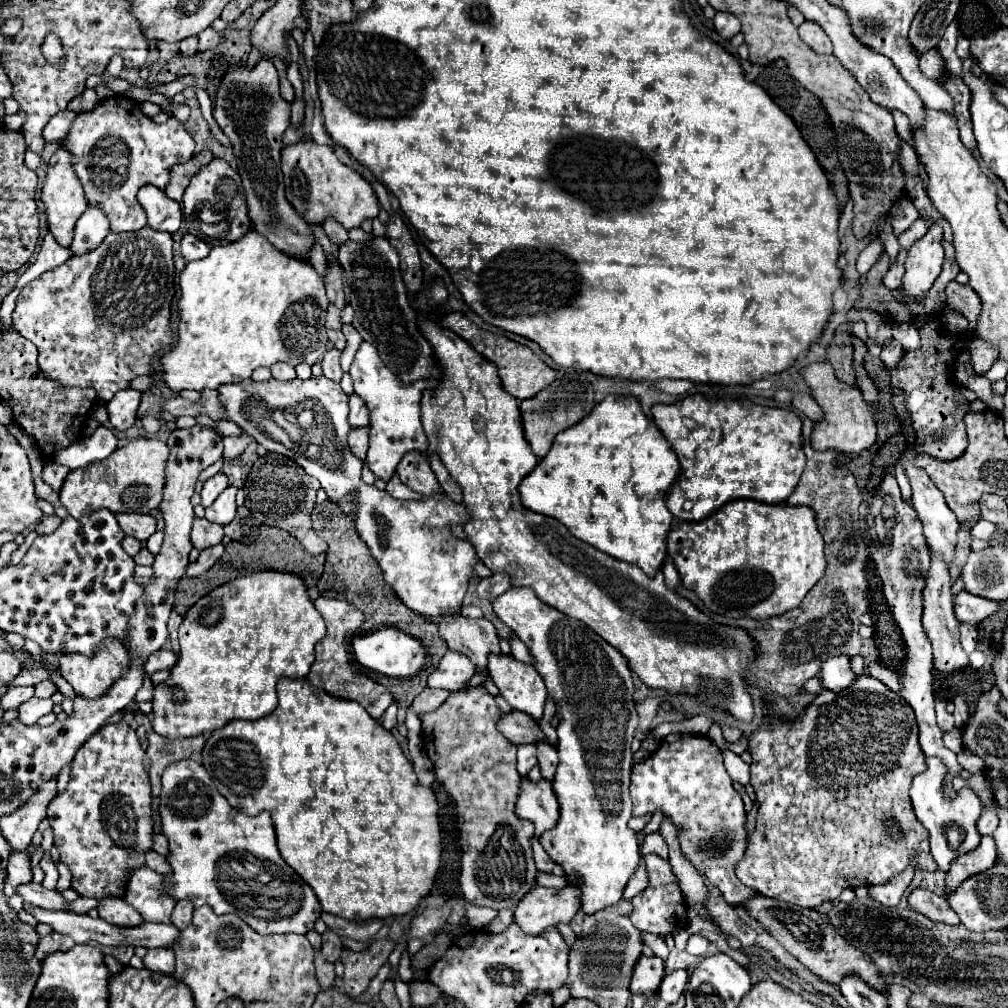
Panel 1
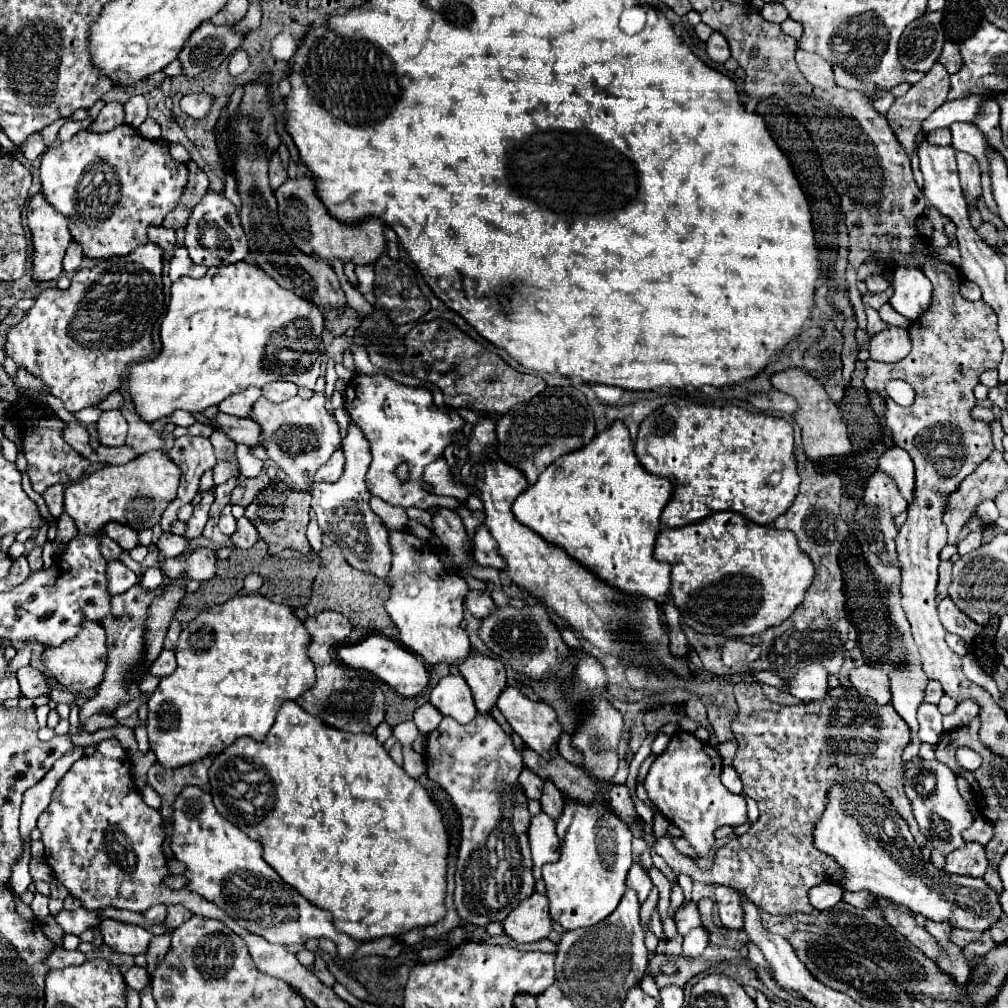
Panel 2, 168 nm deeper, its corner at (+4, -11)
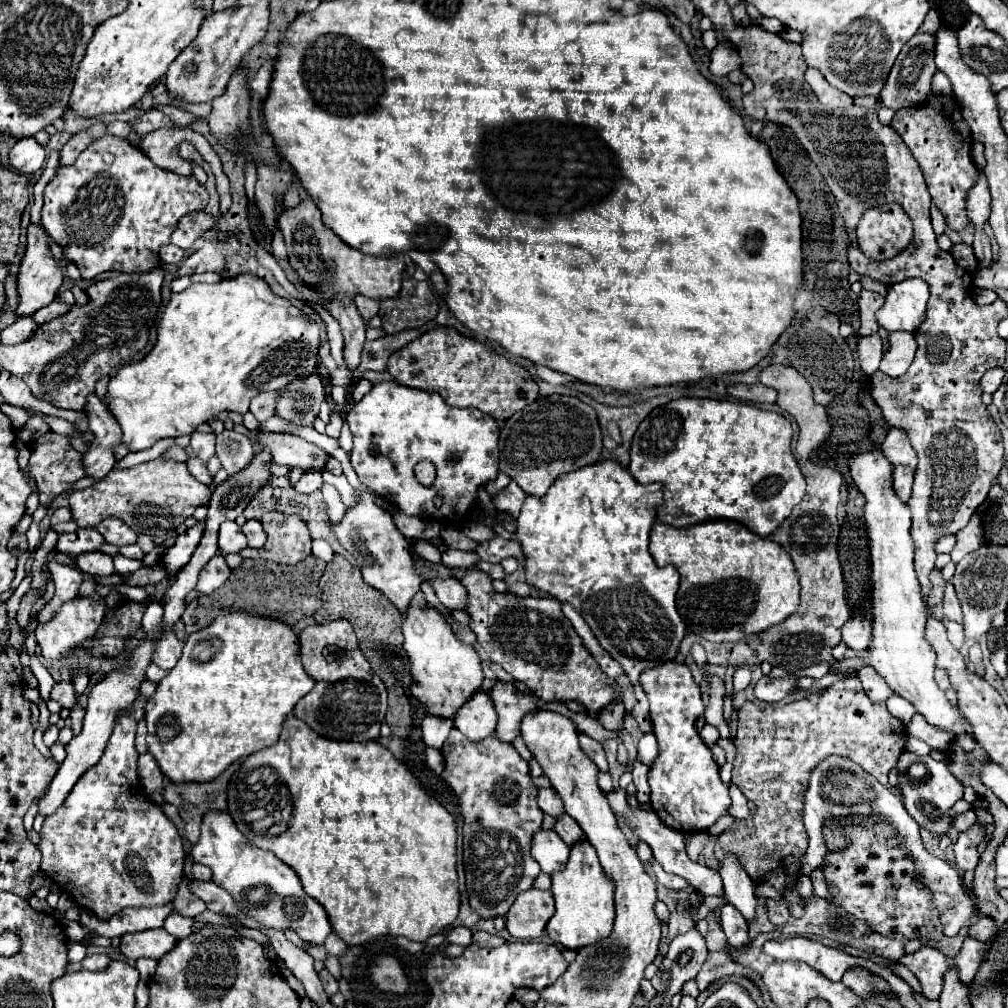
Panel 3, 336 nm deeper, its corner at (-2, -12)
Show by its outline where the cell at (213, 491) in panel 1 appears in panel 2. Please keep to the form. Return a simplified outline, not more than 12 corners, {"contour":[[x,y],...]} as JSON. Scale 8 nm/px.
{"contour":[[213,491],[203,493],[187,521],[187,537],[203,533],[209,509],[215,501]]}

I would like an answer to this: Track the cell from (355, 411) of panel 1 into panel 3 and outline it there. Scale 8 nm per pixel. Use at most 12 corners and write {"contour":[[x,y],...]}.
{"contour":[[375,492],[333,526],[363,580],[401,614],[419,592],[409,542]]}

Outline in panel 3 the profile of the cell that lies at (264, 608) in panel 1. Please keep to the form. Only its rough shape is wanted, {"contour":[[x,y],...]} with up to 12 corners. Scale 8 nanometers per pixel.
{"contour":[[219,614],[147,698],[149,754],[211,782],[313,686],[277,620]]}

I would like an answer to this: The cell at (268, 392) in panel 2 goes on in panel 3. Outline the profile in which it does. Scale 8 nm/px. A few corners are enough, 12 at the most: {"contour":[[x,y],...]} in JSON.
{"contour":[[261,392],[249,412],[259,420],[275,414],[277,392]]}

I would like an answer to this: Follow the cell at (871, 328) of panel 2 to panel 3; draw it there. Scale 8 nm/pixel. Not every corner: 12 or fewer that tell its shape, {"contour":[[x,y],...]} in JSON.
{"contour":[[881,338],[857,340],[861,370],[867,376],[879,370]]}

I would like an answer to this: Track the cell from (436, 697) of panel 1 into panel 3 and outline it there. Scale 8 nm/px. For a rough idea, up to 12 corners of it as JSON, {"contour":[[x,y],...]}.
{"contour":[[423,718],[423,742],[439,750],[447,740],[451,720]]}

